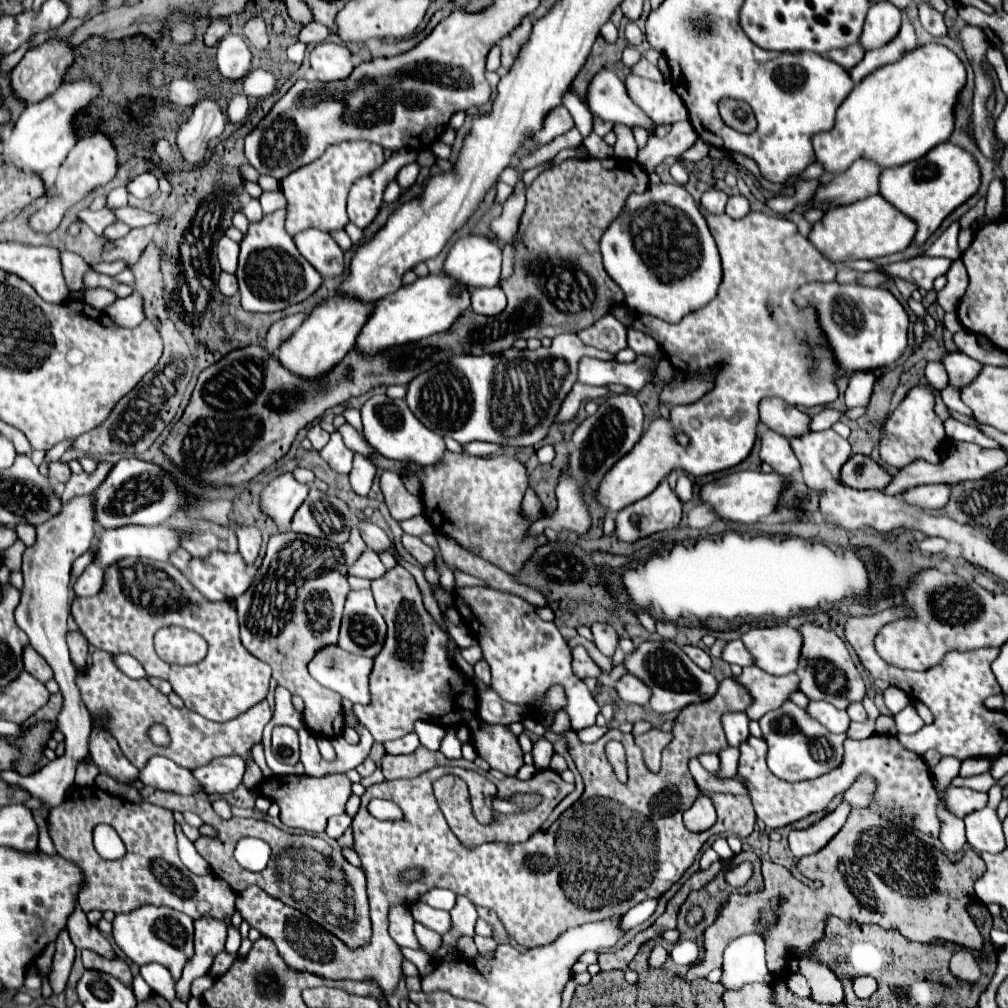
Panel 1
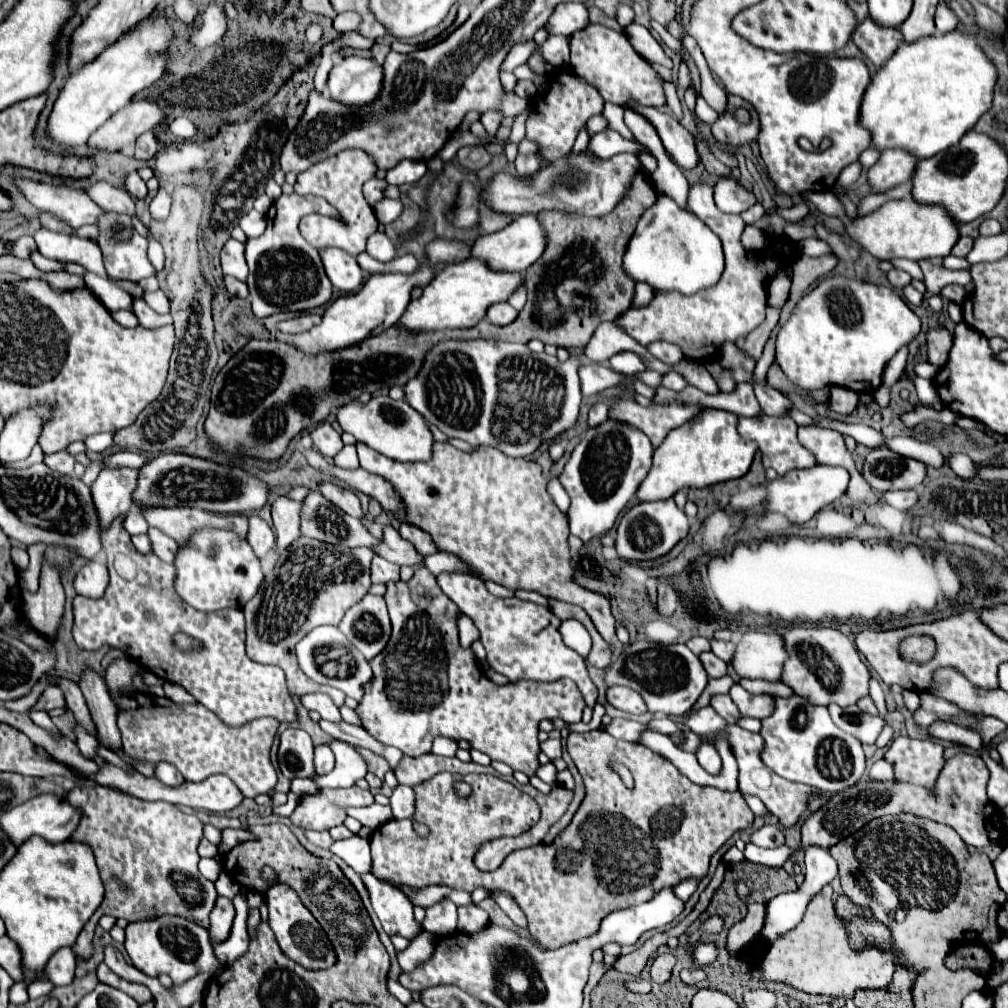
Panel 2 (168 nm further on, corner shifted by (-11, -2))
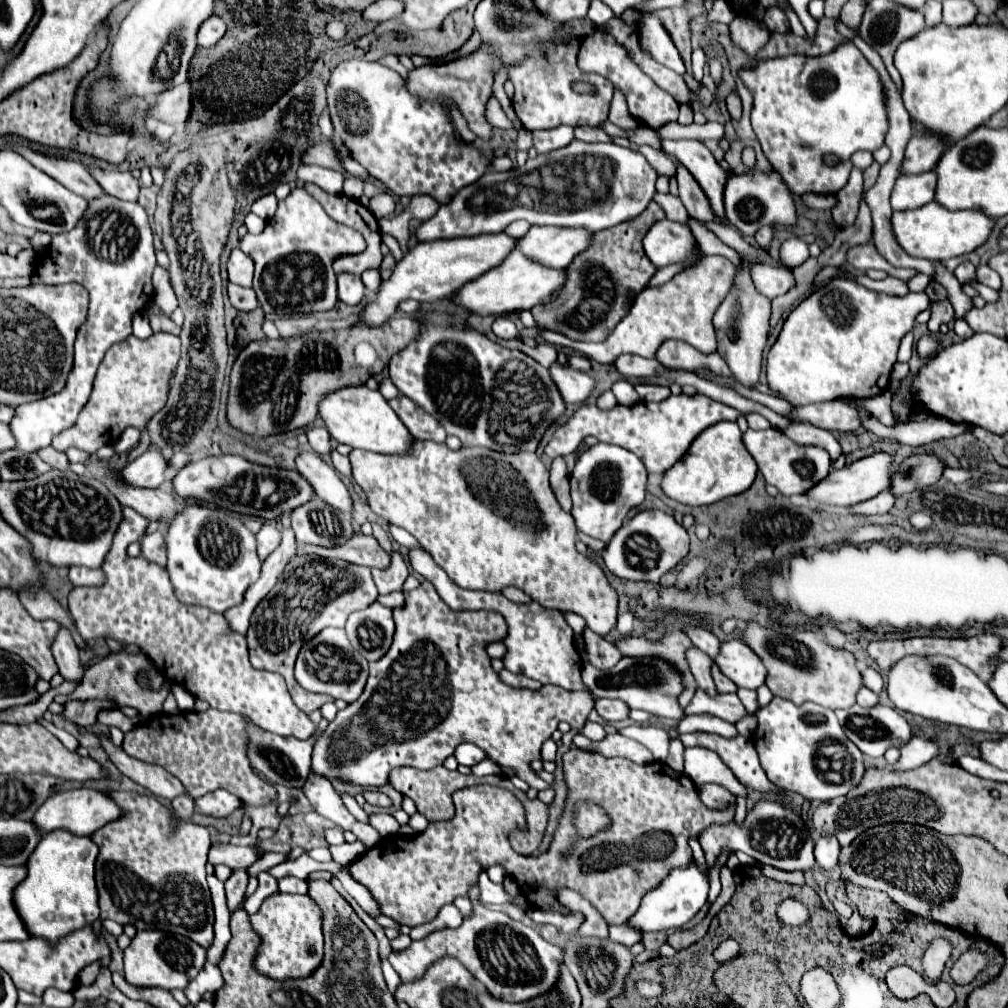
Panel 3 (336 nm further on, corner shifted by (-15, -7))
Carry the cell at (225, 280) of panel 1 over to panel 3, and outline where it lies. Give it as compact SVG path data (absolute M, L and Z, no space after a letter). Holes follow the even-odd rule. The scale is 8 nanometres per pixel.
M229 283L229 299L241 311L253 311L259 305L253 289L245 289L245 287L239 287L235 283Z

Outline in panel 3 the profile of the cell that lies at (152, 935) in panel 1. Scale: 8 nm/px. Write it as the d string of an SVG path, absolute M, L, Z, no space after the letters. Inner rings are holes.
M139 931L125 953L125 979L133 987L161 987L167 991L185 989L191 979L203 969L205 949L183 935L163 931Z

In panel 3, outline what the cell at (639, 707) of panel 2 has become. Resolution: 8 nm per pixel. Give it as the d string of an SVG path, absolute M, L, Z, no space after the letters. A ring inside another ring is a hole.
M595 699L595 711L607 723L623 721L629 715L629 707L625 703L619 703L619 699Z

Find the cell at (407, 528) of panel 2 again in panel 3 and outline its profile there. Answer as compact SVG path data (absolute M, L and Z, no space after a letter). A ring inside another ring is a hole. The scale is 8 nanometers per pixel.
M393 551L391 553L391 563L389 567L385 569L371 569L373 573L373 581L379 589L381 595L387 595L391 591L401 591L403 589L403 583L409 575L409 567L403 559L403 555L399 551Z

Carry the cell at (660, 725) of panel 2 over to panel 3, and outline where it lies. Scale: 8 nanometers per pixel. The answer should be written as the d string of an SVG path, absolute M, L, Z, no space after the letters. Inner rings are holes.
M683 733L681 743L685 747L705 747L715 751L721 761L733 771L733 775L747 787L753 787L761 793L777 793L779 789L763 775L759 767L759 757L755 747L747 737L725 739L711 733Z

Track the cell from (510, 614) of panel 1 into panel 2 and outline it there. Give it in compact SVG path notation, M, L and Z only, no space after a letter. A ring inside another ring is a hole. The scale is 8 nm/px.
M441 574L437 578L441 590L465 612L481 632L481 642L487 650L487 662L493 670L507 676L509 682L537 680L555 682L571 678L579 686L589 708L597 702L597 686L587 674L585 660L569 646L563 644L559 634L561 620L547 608L519 598L495 598L487 592L483 580L465 574Z

